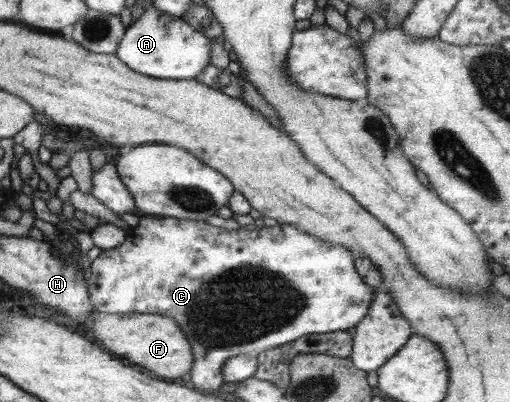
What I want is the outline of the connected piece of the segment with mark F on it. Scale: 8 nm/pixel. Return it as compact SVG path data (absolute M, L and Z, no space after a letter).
M93 310L89 325L84 330L106 350L112 351L113 355L140 365L147 371L153 371L161 379L175 380L191 373L196 359L188 336L177 321L169 316L146 313L110 314Z

